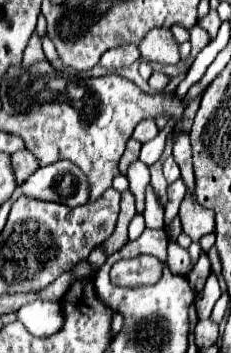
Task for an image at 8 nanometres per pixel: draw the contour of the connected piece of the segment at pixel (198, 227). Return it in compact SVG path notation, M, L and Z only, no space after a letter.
M193 197L183 199L179 217L183 223L183 231L193 241L199 241L203 235L209 235L215 231L215 213L211 209L201 207Z

